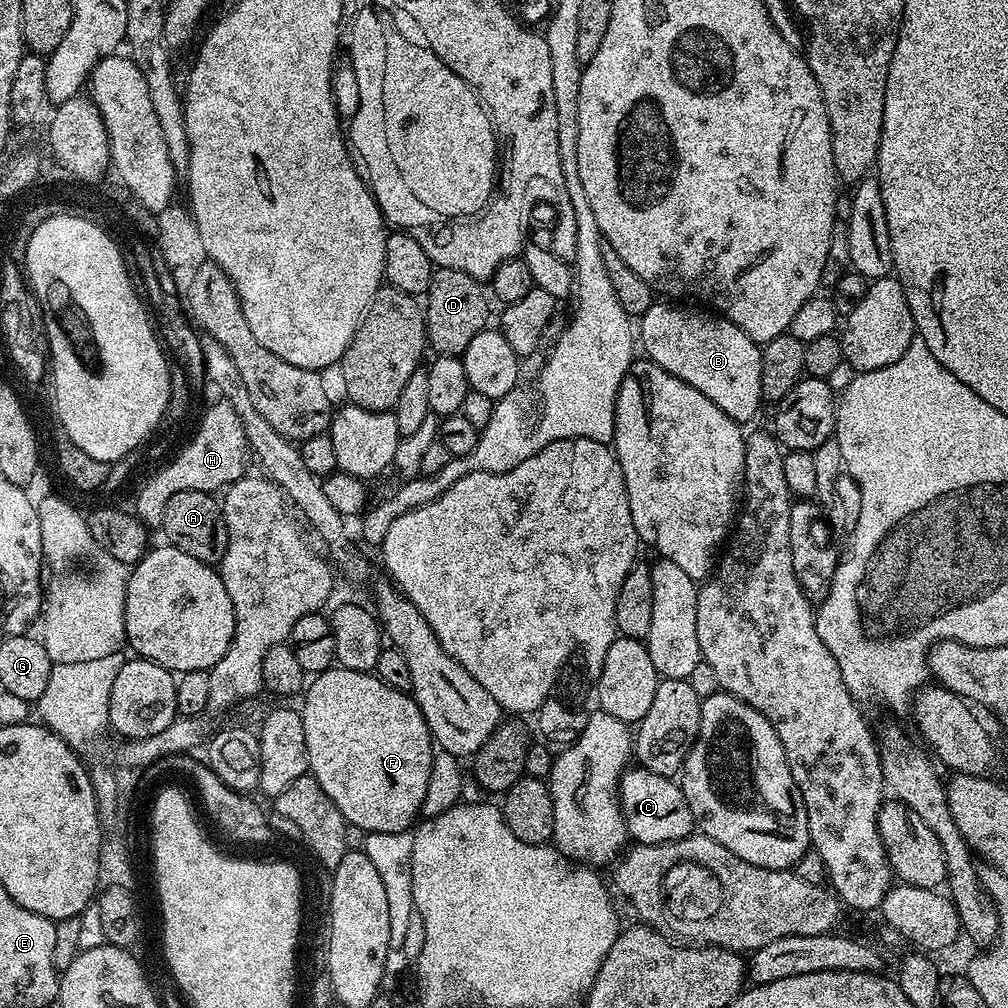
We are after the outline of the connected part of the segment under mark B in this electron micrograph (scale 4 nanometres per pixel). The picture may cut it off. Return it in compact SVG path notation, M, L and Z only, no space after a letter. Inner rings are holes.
M653 302L650 310L638 320L638 344L644 347L643 355L662 366L674 378L682 378L694 390L706 394L714 406L718 406L731 420L737 424L747 425L747 420L752 420L764 400L762 394L762 348L750 339L742 329L734 326L727 318L713 314L708 310L695 312L695 307L675 308L672 302Z

